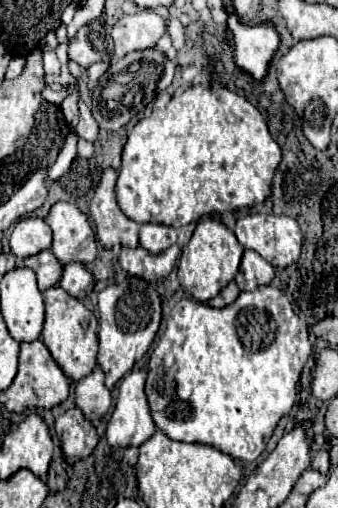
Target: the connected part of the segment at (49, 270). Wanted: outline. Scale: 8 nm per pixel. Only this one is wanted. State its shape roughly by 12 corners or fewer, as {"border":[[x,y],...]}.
{"border":[[42,250],[20,262],[38,274],[44,292],[62,278],[62,264],[52,250]]}

